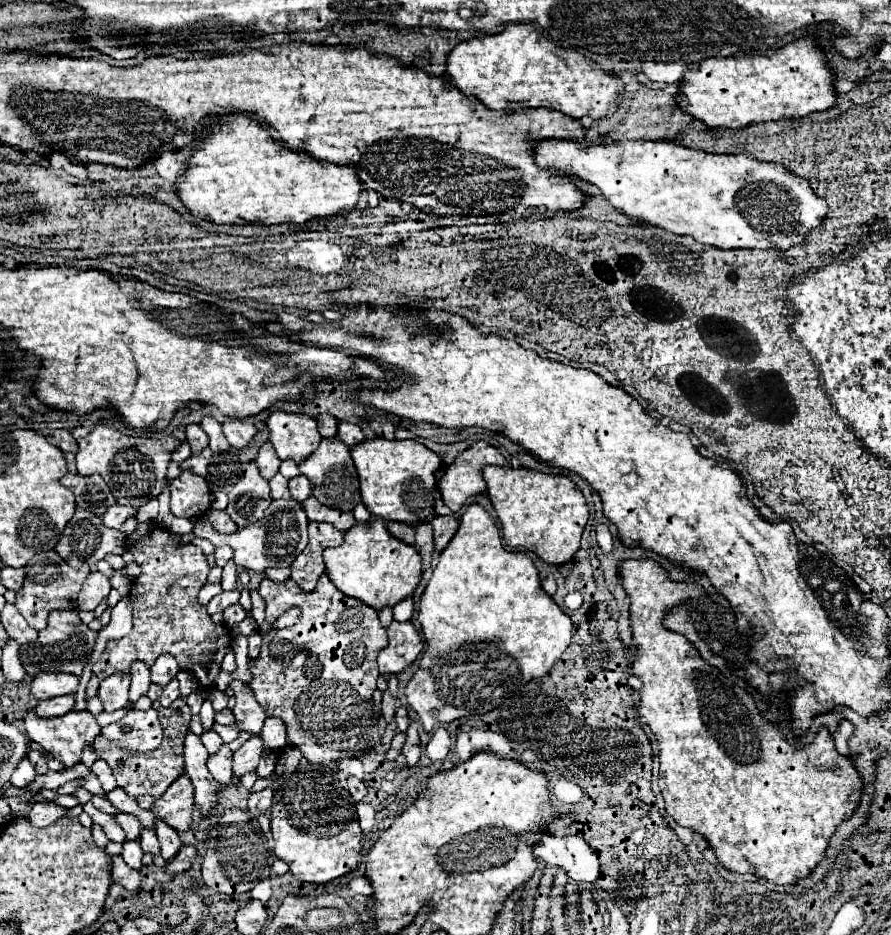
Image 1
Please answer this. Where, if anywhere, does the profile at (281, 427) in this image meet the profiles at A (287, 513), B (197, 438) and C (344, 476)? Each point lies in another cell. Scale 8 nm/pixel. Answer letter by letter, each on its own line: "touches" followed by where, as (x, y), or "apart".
A: apart
B: apart
C: touches (312, 453)

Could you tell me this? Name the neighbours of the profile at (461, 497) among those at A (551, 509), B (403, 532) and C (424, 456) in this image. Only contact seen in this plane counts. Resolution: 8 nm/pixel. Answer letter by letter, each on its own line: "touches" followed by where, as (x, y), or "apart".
A: touches (483, 476)
B: apart
C: touches (438, 477)

